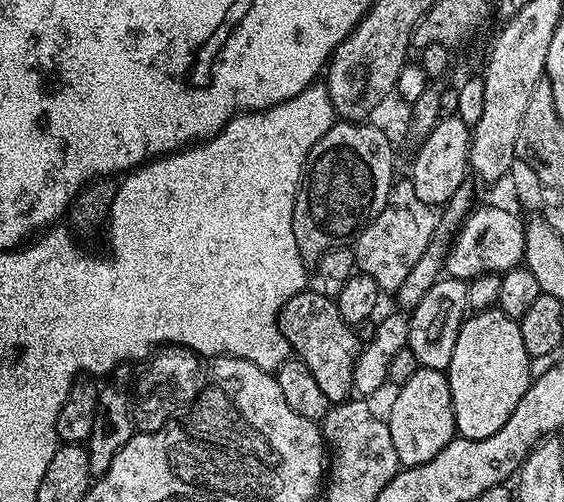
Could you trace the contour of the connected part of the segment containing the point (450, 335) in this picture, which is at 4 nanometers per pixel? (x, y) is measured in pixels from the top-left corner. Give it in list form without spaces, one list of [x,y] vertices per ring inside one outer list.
[[[439,277],[428,288],[424,300],[409,311],[408,345],[416,352],[416,360],[421,368],[432,368],[443,372],[449,371],[452,364],[452,352],[456,348],[456,336],[460,336],[462,323],[468,317],[468,288],[459,278]]]

